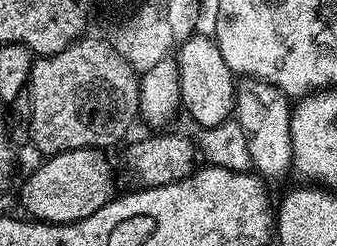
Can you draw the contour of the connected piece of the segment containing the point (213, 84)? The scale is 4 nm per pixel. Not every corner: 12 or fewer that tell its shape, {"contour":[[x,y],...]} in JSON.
{"contour":[[210,36],[177,54],[182,112],[212,129],[235,112],[236,74]]}

